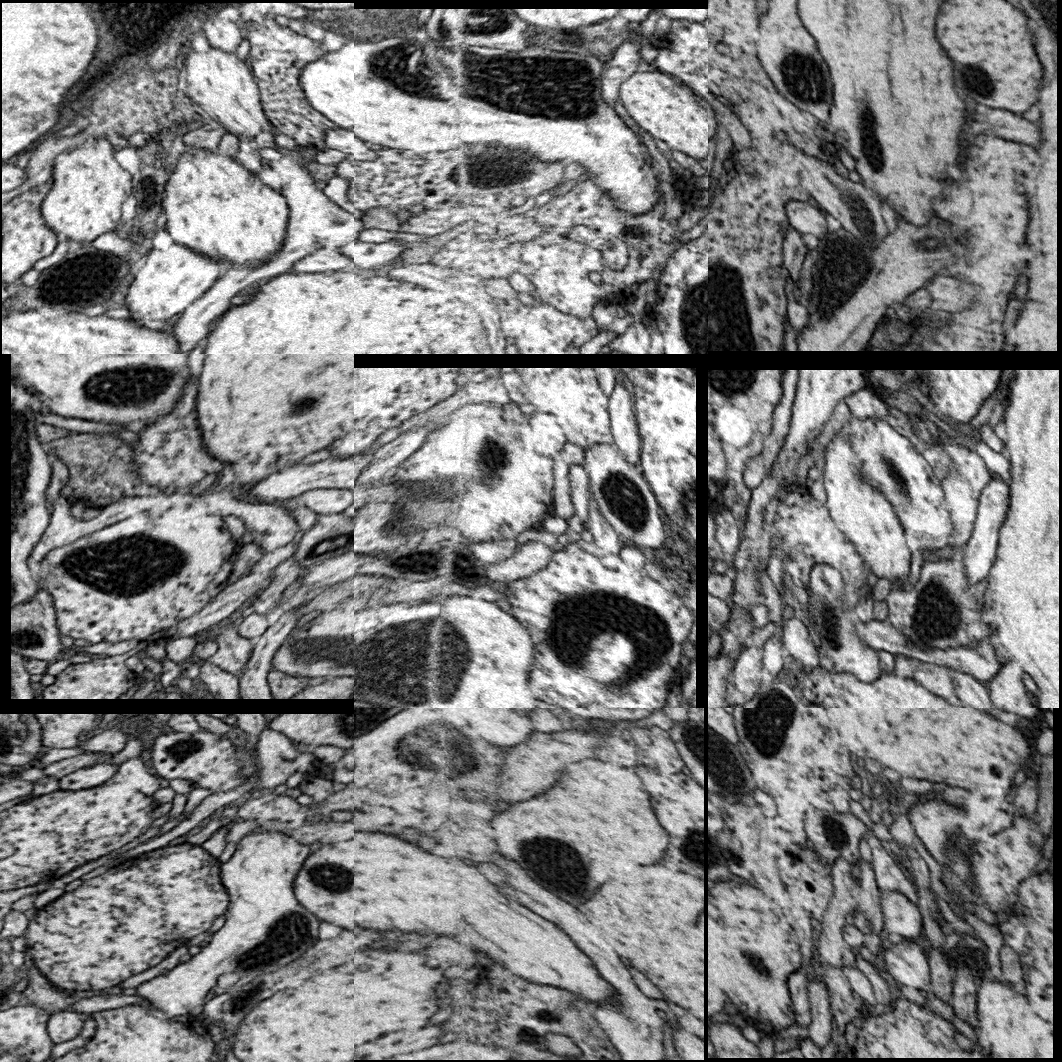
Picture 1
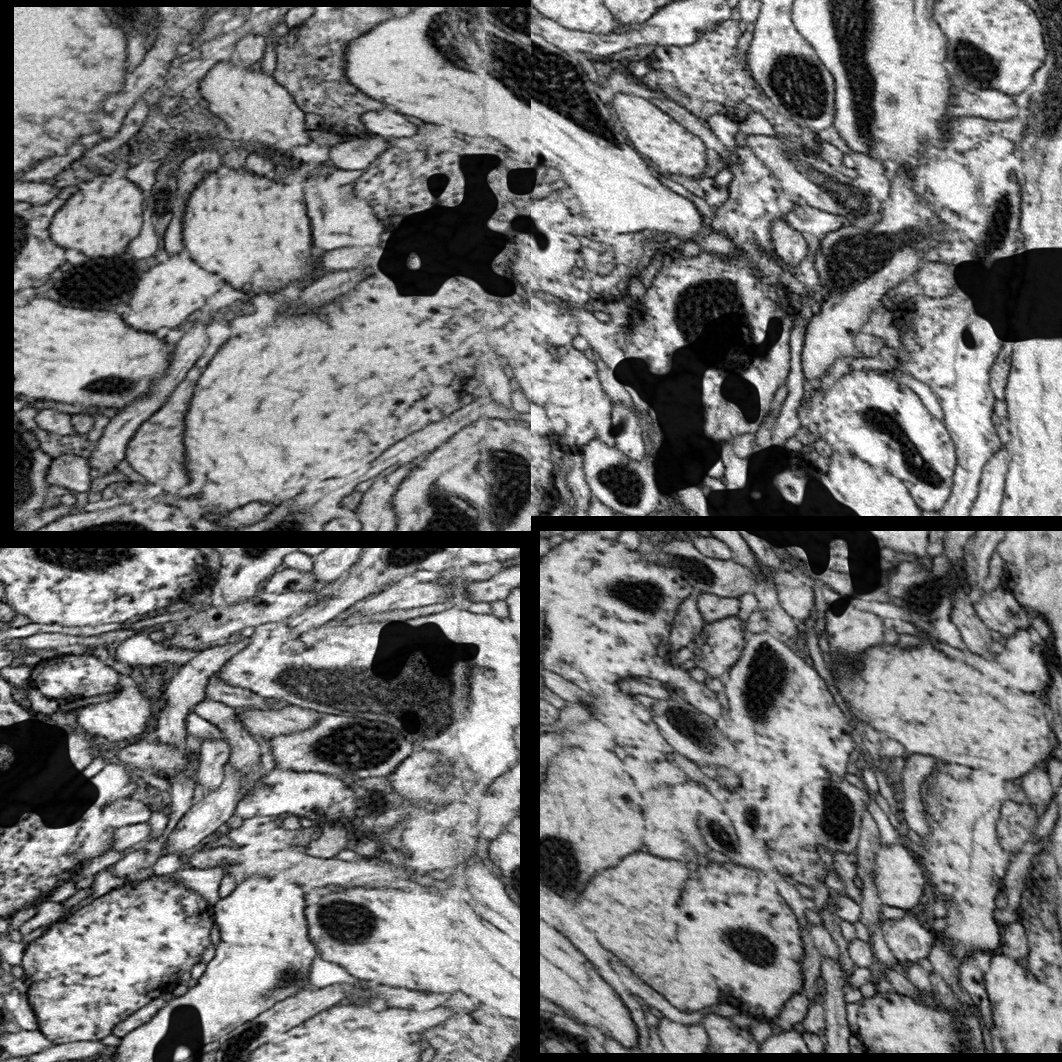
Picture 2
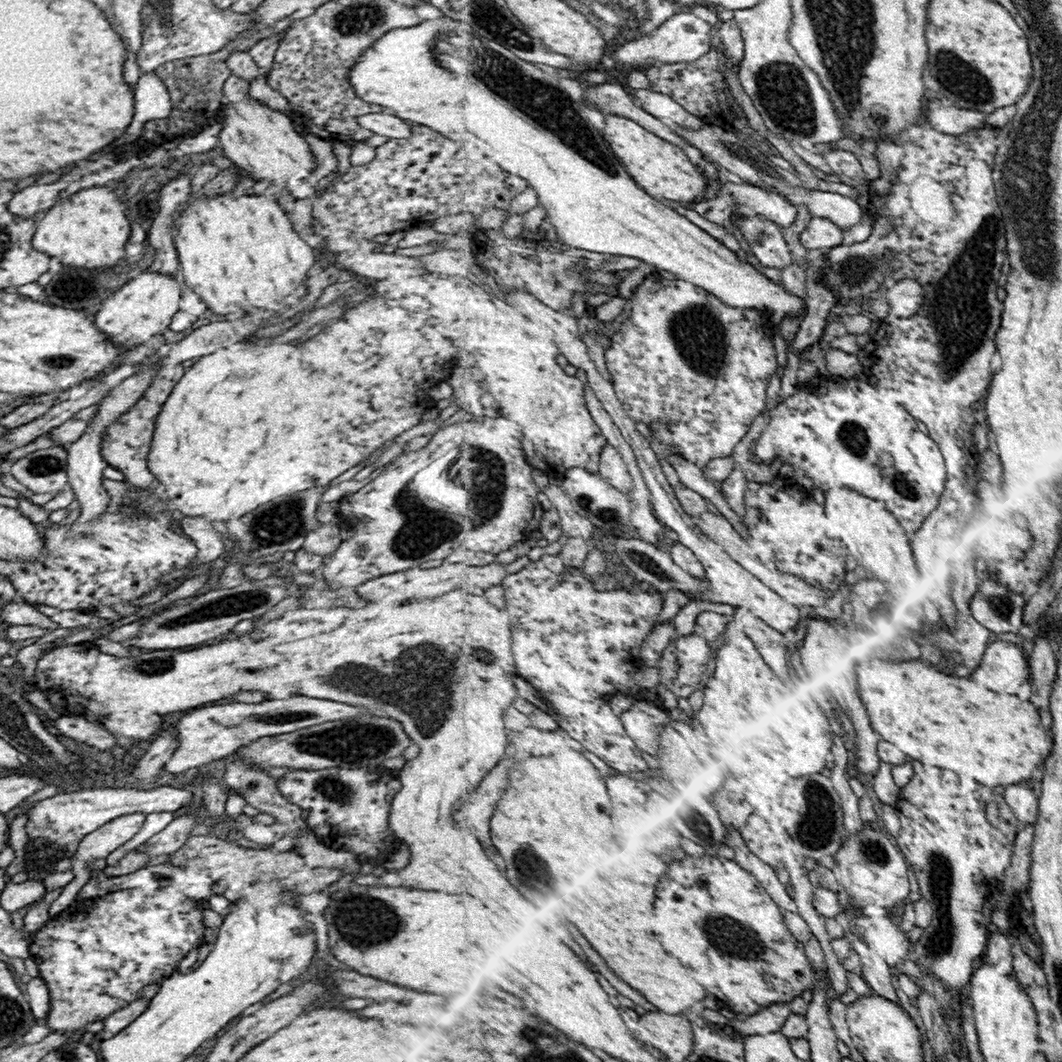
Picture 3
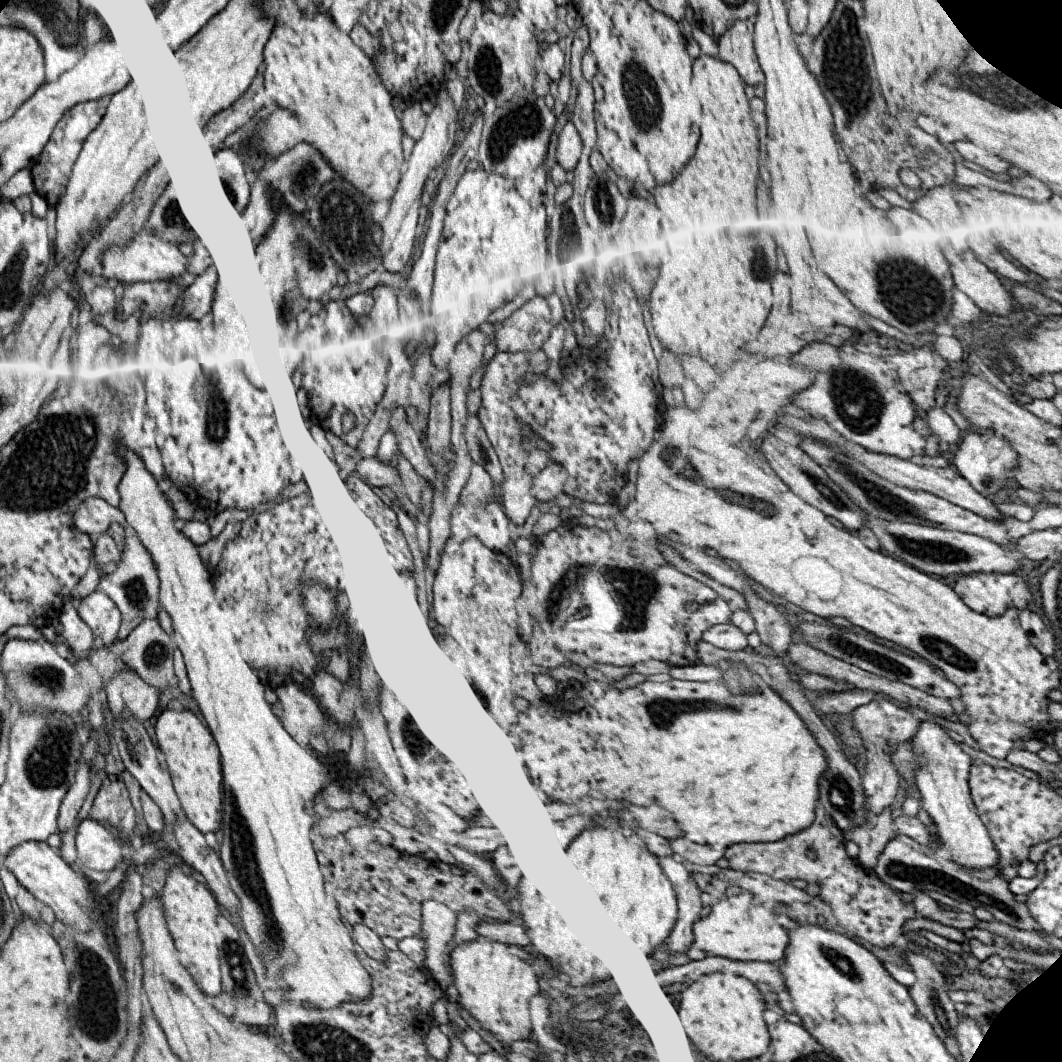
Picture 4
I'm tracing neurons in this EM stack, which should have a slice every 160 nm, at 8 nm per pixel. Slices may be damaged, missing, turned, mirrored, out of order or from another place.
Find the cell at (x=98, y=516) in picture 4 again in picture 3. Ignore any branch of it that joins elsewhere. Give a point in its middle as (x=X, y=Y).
(x=907, y=297)

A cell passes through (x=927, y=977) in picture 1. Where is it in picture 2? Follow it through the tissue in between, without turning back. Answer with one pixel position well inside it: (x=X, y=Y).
(x=909, y=941)

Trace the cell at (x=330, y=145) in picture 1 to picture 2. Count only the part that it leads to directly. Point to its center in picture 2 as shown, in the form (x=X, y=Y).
(x=387, y=122)

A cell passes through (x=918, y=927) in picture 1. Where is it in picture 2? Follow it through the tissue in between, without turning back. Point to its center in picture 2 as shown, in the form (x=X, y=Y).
(x=900, y=877)

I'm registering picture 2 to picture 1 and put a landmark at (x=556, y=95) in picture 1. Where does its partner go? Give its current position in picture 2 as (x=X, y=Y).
(x=557, y=87)

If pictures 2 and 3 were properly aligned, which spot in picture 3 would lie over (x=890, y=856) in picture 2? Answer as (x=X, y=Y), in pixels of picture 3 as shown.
(x=888, y=860)

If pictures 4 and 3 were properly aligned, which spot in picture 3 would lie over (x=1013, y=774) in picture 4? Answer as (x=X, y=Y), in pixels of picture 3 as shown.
(x=3, y=616)

